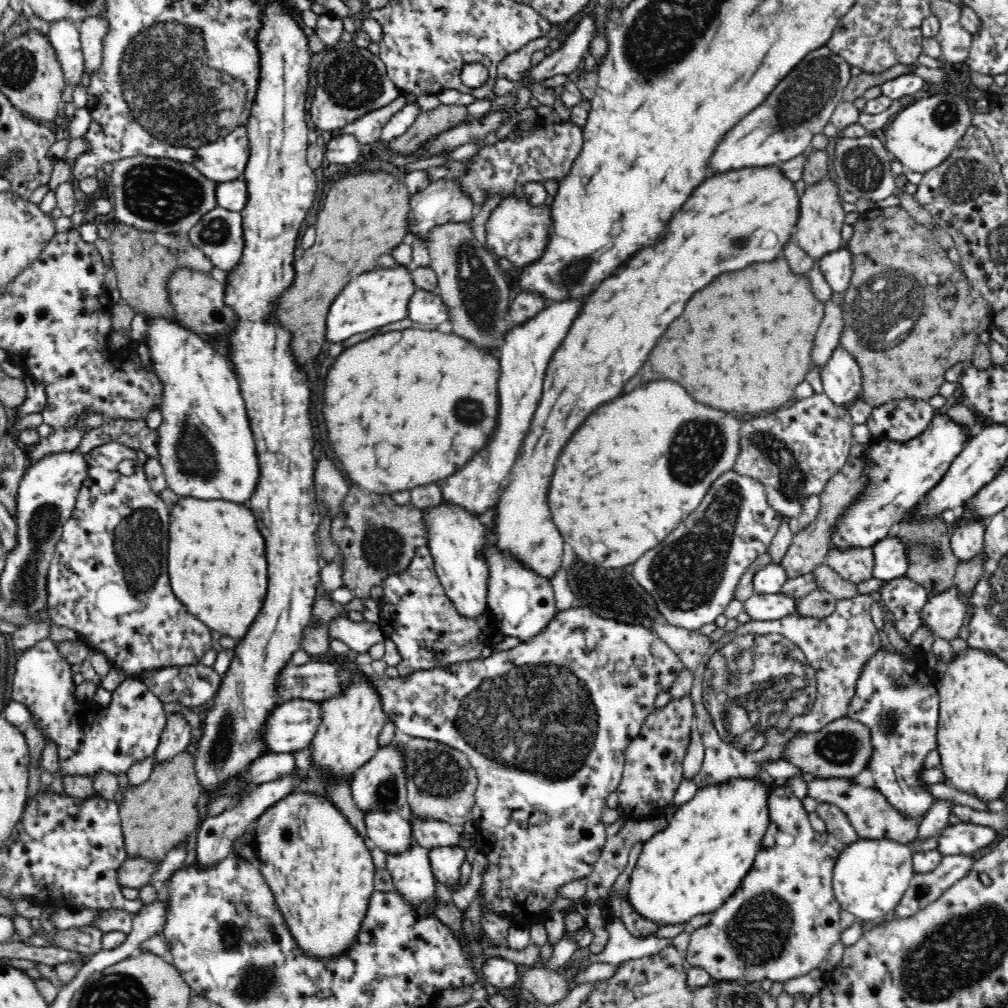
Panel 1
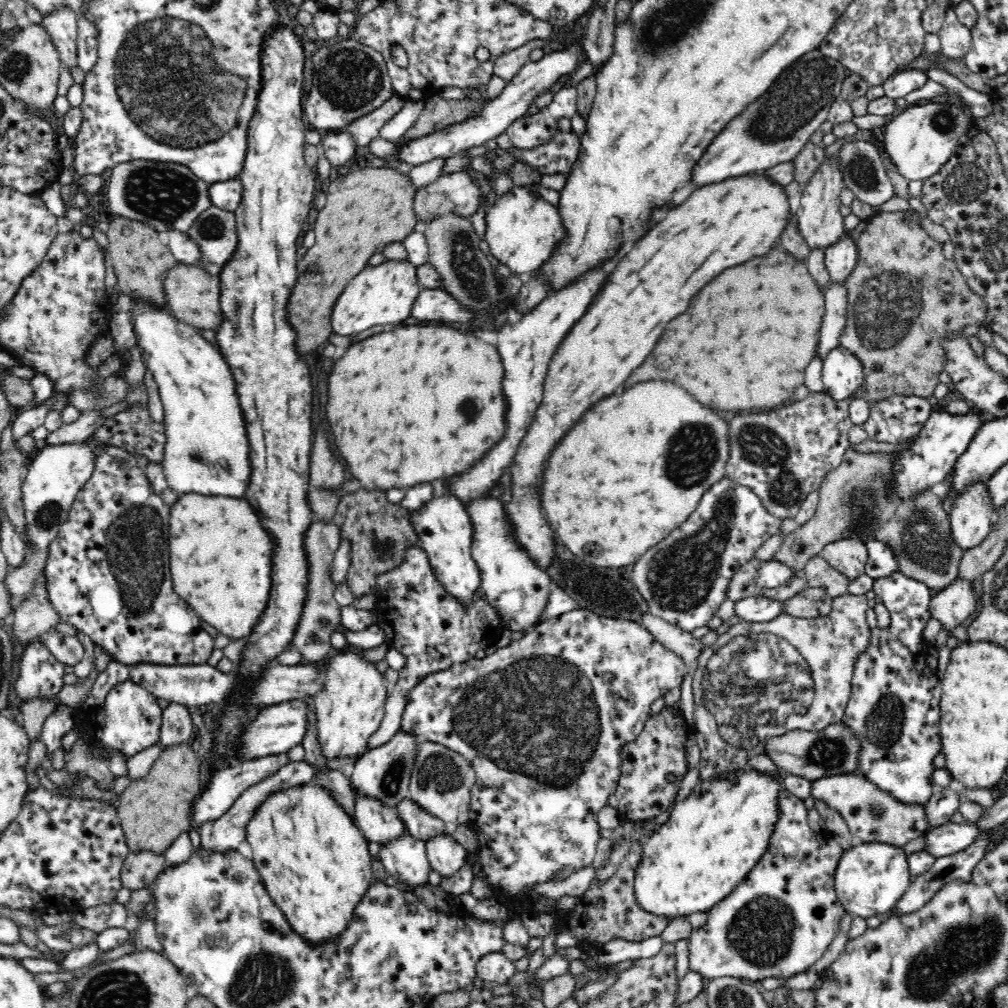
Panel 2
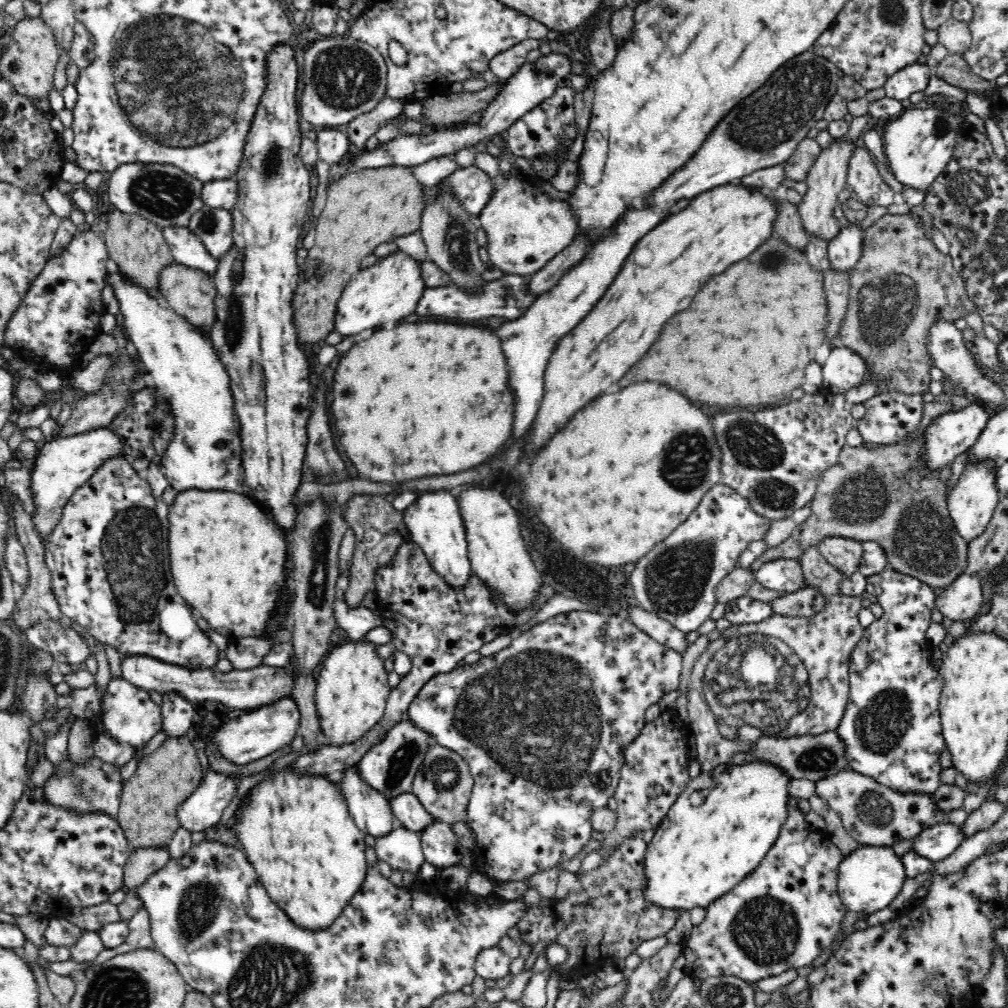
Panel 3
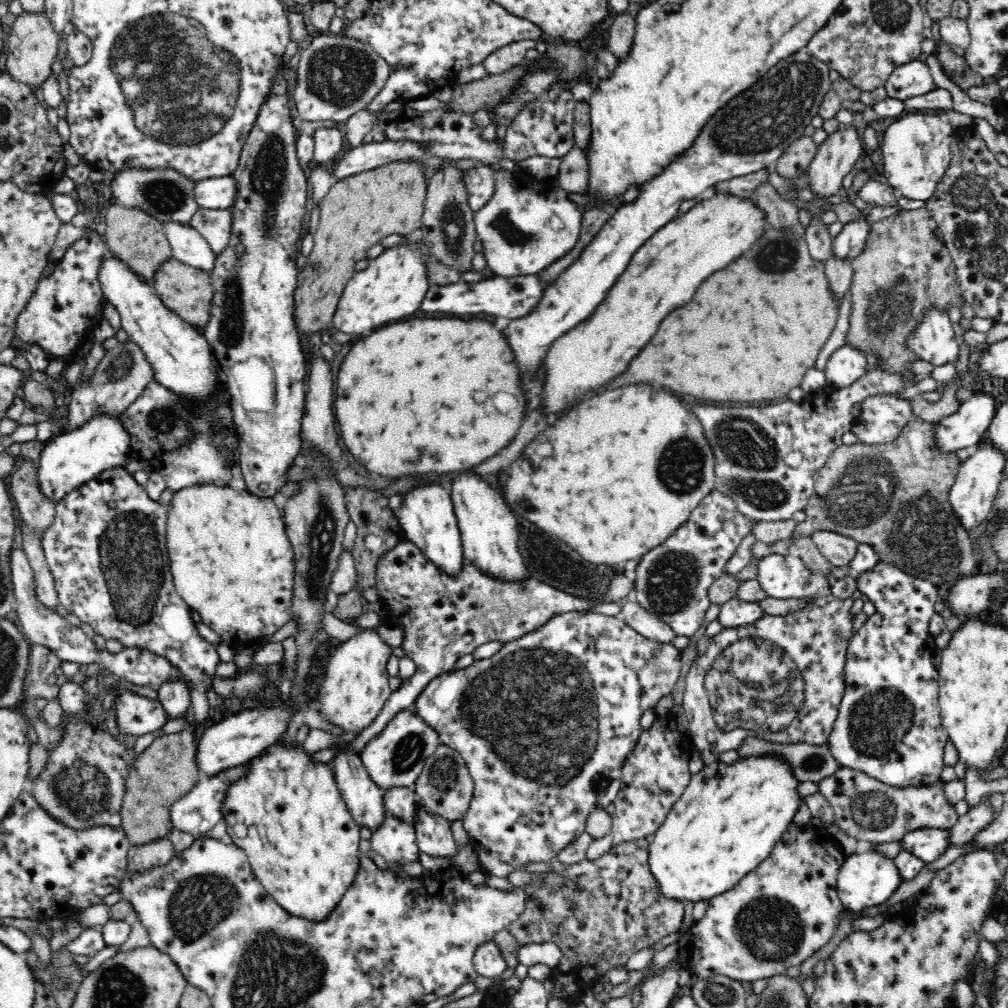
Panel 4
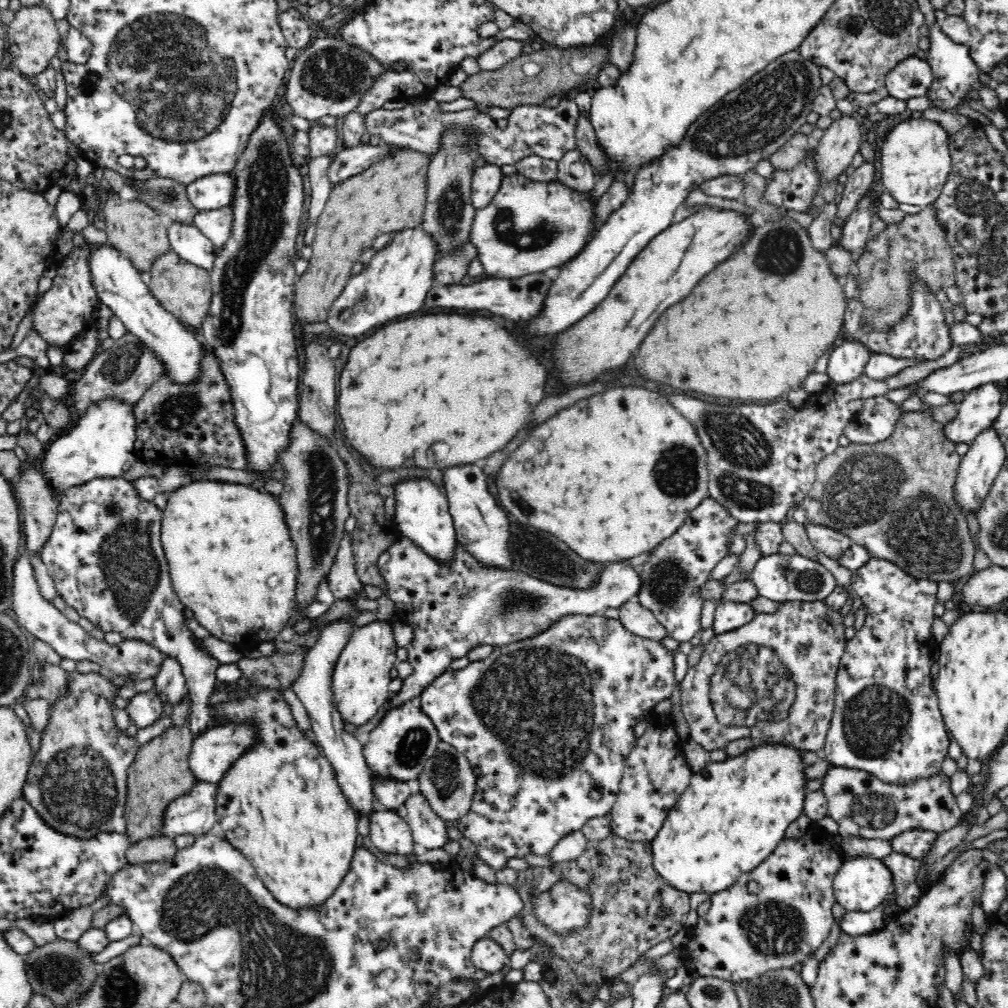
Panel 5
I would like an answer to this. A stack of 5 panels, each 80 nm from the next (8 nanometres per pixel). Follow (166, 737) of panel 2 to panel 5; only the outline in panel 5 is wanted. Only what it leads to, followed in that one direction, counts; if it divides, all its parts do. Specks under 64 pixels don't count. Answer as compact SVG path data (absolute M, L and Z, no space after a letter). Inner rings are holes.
M163 656L163 662L155 681L154 691L157 692L161 701L170 701L173 706L181 700L189 699L182 665L178 663L176 657Z

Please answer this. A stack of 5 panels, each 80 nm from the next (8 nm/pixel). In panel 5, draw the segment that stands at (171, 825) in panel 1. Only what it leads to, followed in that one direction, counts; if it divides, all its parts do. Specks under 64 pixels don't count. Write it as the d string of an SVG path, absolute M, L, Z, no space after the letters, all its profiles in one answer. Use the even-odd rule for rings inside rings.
M186 724L171 726L160 736L142 744L127 774L127 800L125 819L129 840L138 842L158 835L164 810L172 800L187 794L194 786L196 777L188 768L188 754L196 736Z

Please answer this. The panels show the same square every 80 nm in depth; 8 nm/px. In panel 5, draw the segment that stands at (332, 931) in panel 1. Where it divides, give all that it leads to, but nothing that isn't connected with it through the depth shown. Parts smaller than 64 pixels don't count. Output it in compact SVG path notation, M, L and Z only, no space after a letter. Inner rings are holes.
M262 688L254 694L244 694L208 707L215 726L245 724L257 732L254 744L232 762L216 784L214 813L216 822L224 830L225 839L251 862L278 902L290 908L321 906L350 870L359 834L356 829L357 811L352 809L342 793L332 763L320 753L316 742L308 740L305 732L298 728L282 691Z

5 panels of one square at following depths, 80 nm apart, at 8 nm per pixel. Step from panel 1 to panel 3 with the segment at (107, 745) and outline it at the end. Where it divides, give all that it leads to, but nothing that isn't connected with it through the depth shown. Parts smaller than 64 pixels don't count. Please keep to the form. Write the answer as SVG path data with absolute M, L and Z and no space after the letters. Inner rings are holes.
M121 677L113 678L108 684L108 692L102 707L104 711L104 725L112 738L122 744L130 744L134 748L147 743L164 726L161 706L150 700L144 689L133 686Z

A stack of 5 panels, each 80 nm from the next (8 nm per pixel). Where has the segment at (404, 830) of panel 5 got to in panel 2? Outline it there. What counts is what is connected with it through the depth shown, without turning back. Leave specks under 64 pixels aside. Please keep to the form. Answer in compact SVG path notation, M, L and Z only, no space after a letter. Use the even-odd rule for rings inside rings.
M402 832L398 838L380 844L378 856L385 870L397 880L415 887L428 883L431 864L426 856L425 841Z

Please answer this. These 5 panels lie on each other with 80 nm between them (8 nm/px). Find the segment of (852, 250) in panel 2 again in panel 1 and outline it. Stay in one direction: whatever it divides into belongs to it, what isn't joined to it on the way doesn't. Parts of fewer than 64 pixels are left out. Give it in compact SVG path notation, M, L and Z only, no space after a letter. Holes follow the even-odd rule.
M842 246L838 251L826 254L820 259L821 273L833 292L844 292L848 288L853 273L853 262L848 246Z

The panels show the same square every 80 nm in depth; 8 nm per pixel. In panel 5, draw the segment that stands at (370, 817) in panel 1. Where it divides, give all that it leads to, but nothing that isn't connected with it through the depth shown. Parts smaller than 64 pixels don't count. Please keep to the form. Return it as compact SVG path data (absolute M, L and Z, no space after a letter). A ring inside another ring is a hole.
M355 614L354 616L342 616L318 629L317 639L312 646L307 648L301 674L292 684L291 690L296 693L304 705L316 737L315 742L321 746L323 754L332 763L338 784L342 787L342 793L348 798L348 803L352 809L369 816L370 812L378 808L373 794L370 769L363 755L362 744L345 730L344 716L339 714L338 707L334 703L334 693L332 693L334 668L338 664L342 649L356 630L354 624L356 617Z

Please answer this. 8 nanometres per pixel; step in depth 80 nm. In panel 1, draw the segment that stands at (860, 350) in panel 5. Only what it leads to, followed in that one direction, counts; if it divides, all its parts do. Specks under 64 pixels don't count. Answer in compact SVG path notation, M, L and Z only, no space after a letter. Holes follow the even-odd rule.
M840 345L821 368L823 392L836 404L857 400L862 390L862 377L858 361Z

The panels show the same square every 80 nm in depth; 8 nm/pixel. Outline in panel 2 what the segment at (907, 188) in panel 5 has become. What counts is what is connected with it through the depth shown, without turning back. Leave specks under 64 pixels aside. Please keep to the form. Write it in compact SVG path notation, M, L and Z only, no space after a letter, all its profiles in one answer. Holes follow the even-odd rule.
M925 101L908 105L888 119L880 130L882 148L902 177L908 181L924 182L931 179L950 160L959 135L971 124L964 110L956 105Z

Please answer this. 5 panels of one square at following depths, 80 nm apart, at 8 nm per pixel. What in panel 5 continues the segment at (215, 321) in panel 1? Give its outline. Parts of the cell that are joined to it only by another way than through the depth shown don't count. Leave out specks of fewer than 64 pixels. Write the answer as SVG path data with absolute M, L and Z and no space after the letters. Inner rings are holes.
M169 249L154 260L145 277L150 293L167 312L192 329L201 326L208 316L213 295L210 289L211 273L209 271L186 262Z

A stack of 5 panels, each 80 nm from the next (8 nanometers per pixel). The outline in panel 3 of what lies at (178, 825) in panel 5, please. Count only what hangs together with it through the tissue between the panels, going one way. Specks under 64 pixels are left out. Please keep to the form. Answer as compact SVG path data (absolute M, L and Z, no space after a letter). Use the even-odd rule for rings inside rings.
M210 769L198 788L176 808L180 827L191 833L213 827L237 795L238 788L235 779Z

